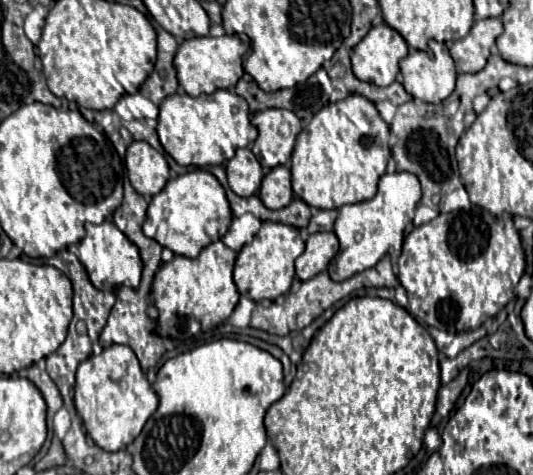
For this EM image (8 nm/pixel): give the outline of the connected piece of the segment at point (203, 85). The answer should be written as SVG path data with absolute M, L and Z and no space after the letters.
M245 34L223 35L223 37L193 37L185 39L173 59L177 81L183 91L191 97L213 93L217 89L233 89L243 75L243 57L250 50L250 39Z

